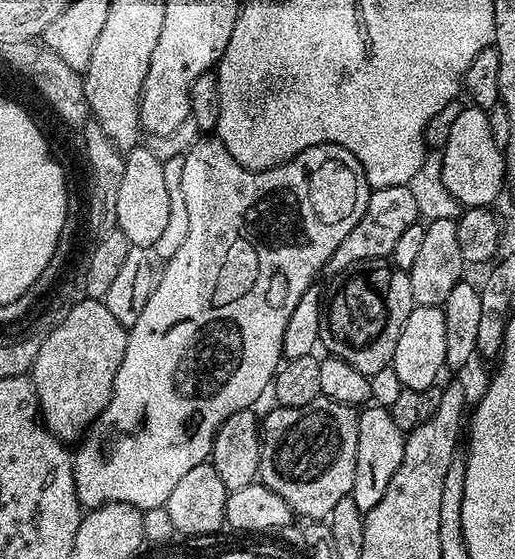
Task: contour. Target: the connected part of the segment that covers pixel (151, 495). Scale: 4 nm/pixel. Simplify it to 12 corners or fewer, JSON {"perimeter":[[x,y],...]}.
{"perimeter":[[181,155],[184,233],[73,451],[143,512],[271,389],[372,188]]}

